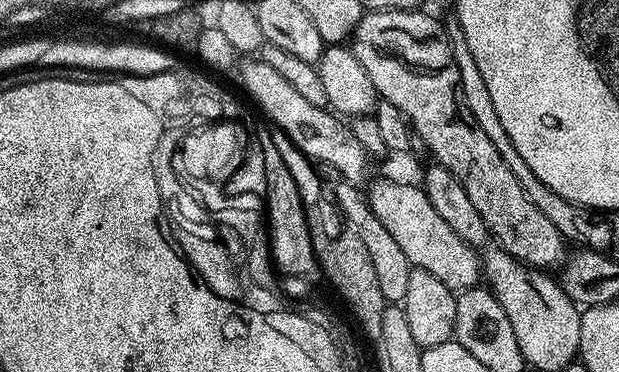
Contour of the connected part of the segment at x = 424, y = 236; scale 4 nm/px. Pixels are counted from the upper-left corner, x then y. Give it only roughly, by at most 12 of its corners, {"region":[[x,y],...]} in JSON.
{"region":[[376,178],[366,197],[413,268],[453,292],[481,281],[419,185]]}

